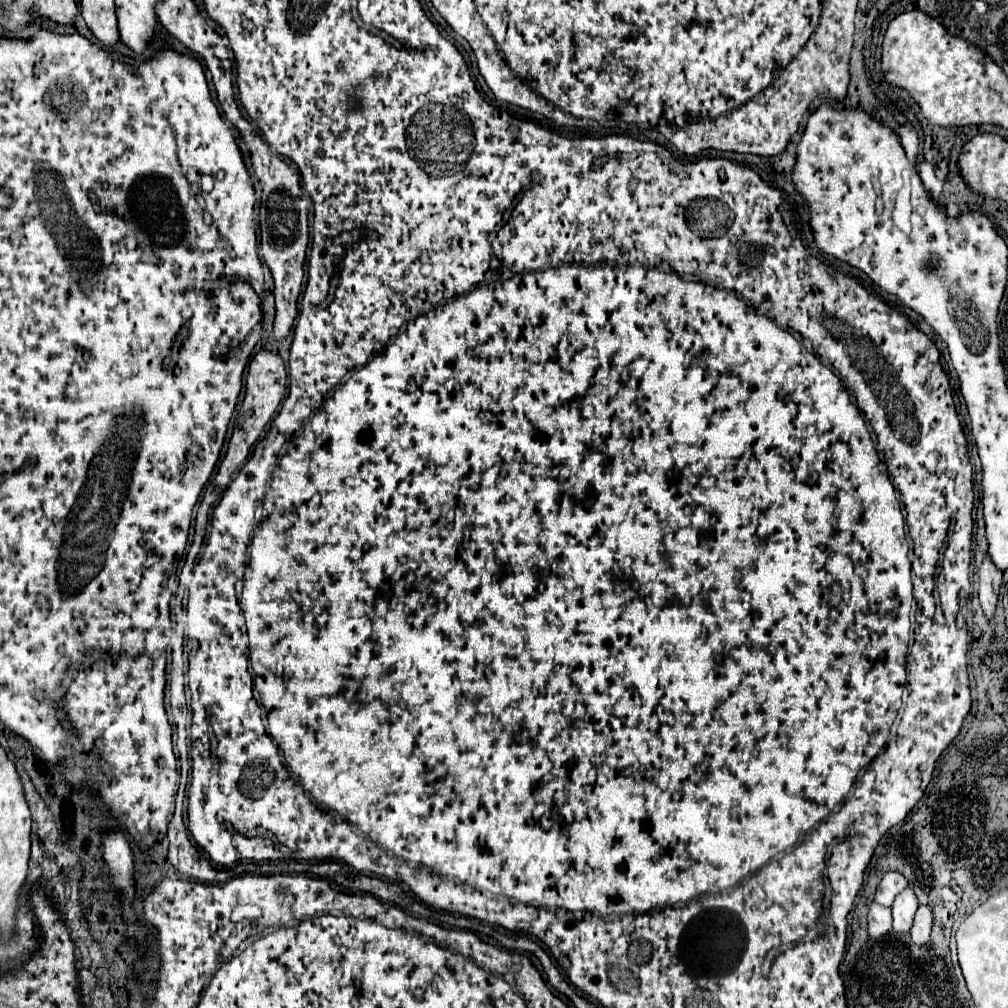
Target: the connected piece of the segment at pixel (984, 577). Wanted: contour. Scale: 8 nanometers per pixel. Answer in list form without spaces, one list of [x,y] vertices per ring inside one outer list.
[[[986,558],[982,562],[978,586],[980,586],[980,606],[984,610],[984,616],[988,620],[992,620],[994,612],[996,612],[998,592],[1000,592],[1000,586],[1002,586],[1002,572],[996,570],[996,566],[992,564],[990,558]]]

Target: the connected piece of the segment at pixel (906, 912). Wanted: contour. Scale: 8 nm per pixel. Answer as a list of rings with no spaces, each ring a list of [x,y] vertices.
[[[906,888],[900,896],[896,896],[896,900],[892,904],[894,932],[896,934],[906,934],[910,930],[916,910],[918,910],[918,898],[912,892],[912,888]]]

